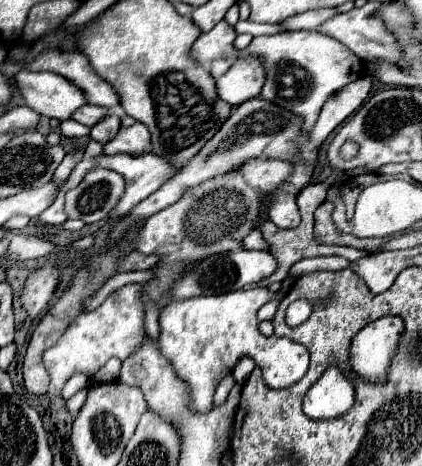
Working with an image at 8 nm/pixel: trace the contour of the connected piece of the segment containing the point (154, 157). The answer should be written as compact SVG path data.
M146 152L144 156L138 156L138 158L124 156L124 154L102 156L98 160L98 164L102 168L112 168L112 170L120 172L126 180L126 192L124 192L120 204L110 212L112 220L126 216L140 200L144 200L152 192L156 192L164 182L168 182L172 176L176 176L182 168L154 152Z

